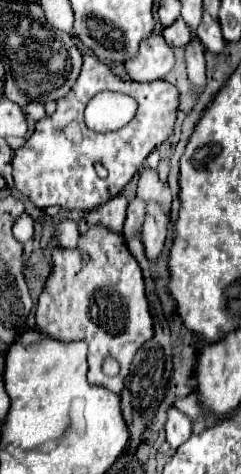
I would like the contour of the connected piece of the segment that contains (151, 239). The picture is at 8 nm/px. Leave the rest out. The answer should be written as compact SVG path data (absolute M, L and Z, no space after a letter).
M148 205L146 215L148 217L146 217L144 229L142 229L142 243L144 243L144 253L146 253L148 261L154 265L164 249L166 231L168 231L168 217L160 211L158 205Z

